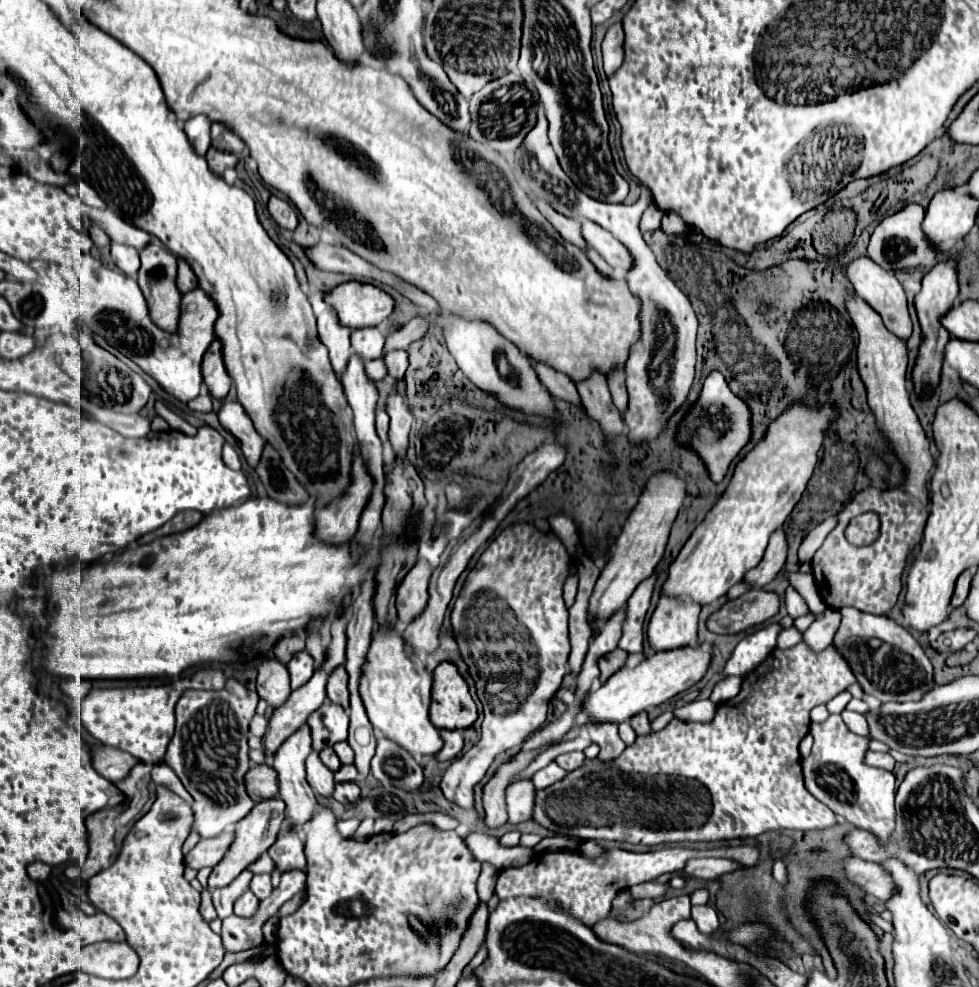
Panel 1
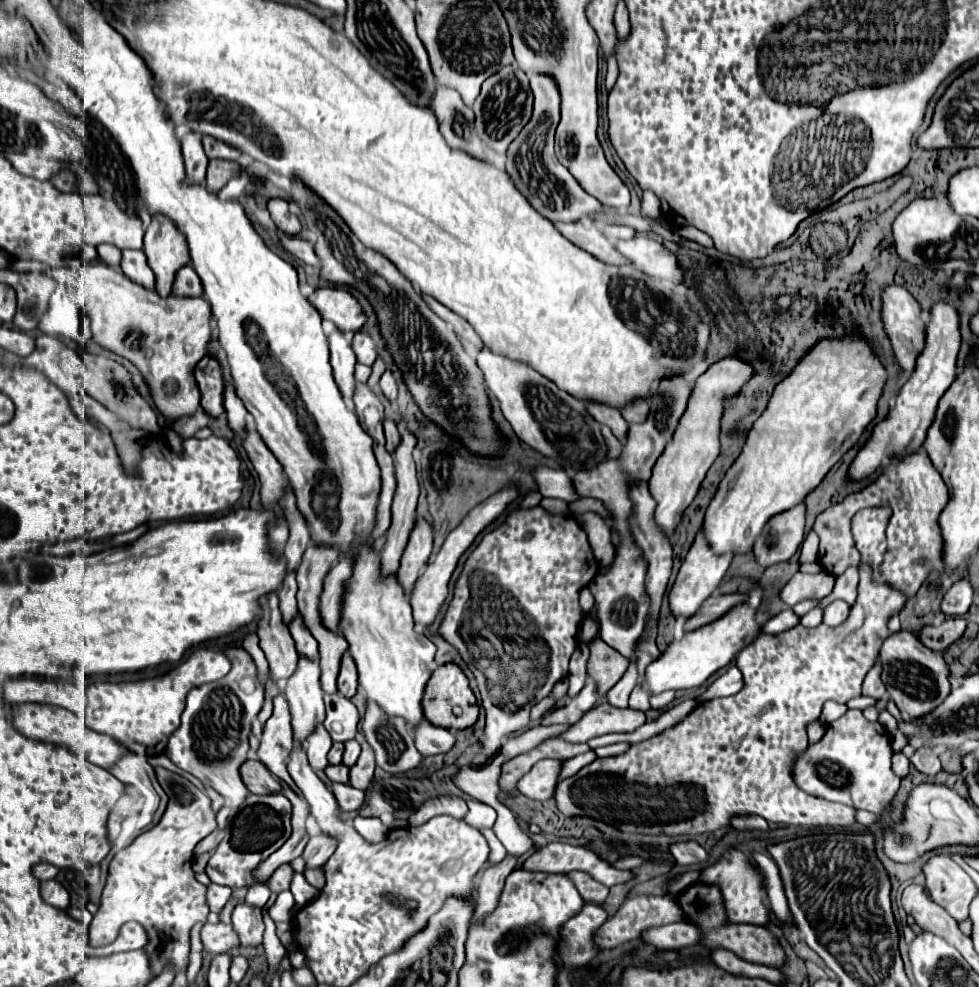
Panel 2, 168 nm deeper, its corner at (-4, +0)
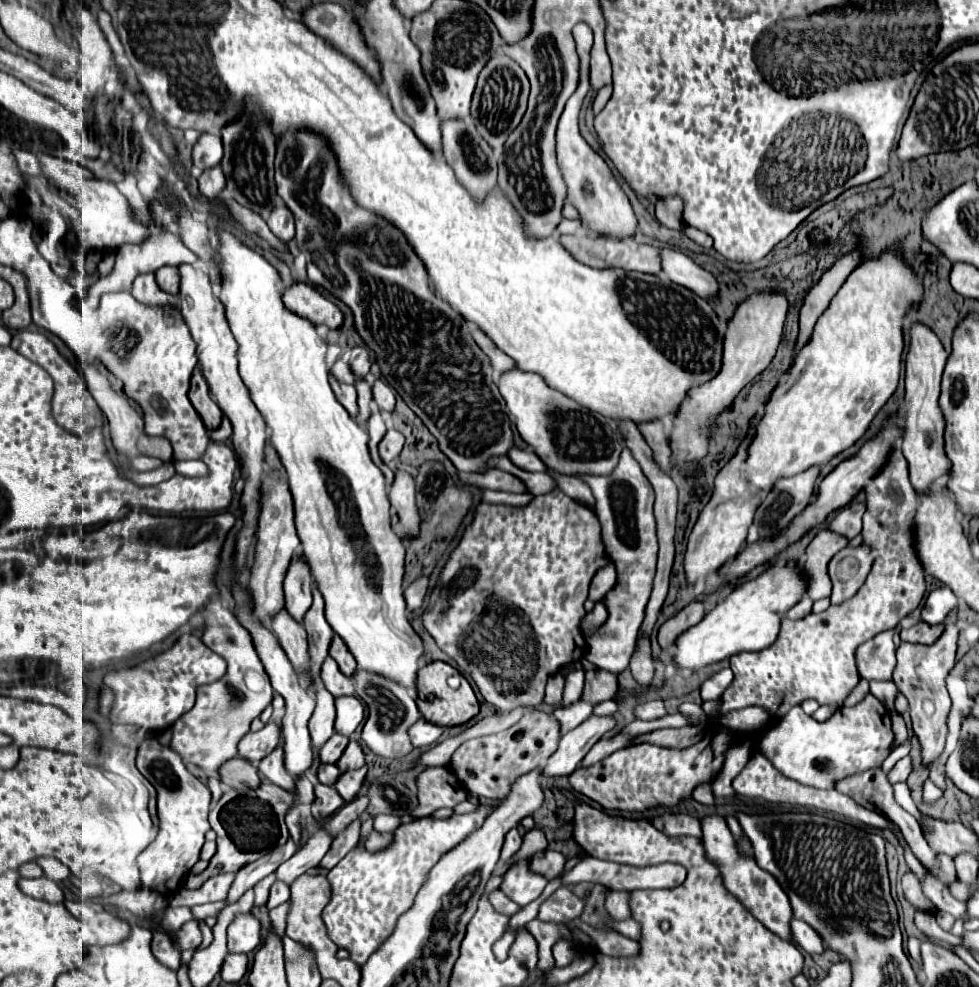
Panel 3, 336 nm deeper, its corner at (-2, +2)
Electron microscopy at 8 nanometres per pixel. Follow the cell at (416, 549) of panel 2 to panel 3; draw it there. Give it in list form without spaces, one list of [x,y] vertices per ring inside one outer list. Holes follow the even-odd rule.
[[[395,468],[395,480],[389,490],[389,500],[403,522],[403,532],[407,536],[417,534],[419,518],[417,518],[417,506],[415,506],[415,480],[409,472]]]

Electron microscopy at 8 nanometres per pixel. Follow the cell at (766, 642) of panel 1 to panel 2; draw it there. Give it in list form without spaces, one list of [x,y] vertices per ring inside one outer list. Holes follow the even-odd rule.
[[[791,608],[779,612],[777,616],[769,618],[763,626],[761,626],[761,634],[769,634],[769,636],[777,636],[789,628],[793,628],[795,624],[799,624],[799,616],[793,614]]]

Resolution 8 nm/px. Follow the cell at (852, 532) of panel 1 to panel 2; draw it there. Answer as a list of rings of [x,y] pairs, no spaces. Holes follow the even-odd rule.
[[[872,507],[865,508],[858,511],[852,518],[851,530],[855,541],[856,548],[861,554],[861,568],[859,568],[859,583],[857,602],[855,606],[851,608],[851,614],[849,618],[839,626],[839,628],[827,628],[825,624],[819,624],[817,628],[803,628],[803,626],[795,626],[787,632],[783,632],[783,636],[759,636],[755,642],[751,642],[749,646],[745,646],[739,654],[737,654],[737,668],[741,666],[741,674],[743,674],[743,690],[737,692],[735,696],[727,696],[727,698],[717,698],[717,700],[707,700],[703,704],[699,704],[689,716],[685,716],[681,722],[677,722],[675,726],[667,728],[665,732],[649,738],[649,740],[643,740],[639,744],[631,744],[627,752],[619,754],[619,756],[611,756],[611,758],[597,758],[593,760],[589,766],[581,768],[575,776],[571,778],[565,778],[563,782],[557,784],[557,790],[555,790],[555,800],[557,800],[557,808],[563,816],[567,818],[593,818],[593,820],[601,820],[605,824],[611,824],[615,826],[617,830],[621,832],[631,832],[631,834],[643,834],[643,836],[661,836],[661,834],[667,834],[667,836],[681,836],[681,834],[691,834],[691,836],[697,836],[697,834],[707,834],[707,832],[715,832],[715,830],[721,830],[721,828],[729,828],[731,826],[731,820],[737,818],[737,816],[761,816],[765,818],[767,822],[775,822],[775,824],[791,824],[791,826],[805,826],[805,828],[815,828],[815,826],[851,826],[855,824],[855,810],[853,808],[847,808],[845,804],[835,804],[835,802],[829,802],[829,800],[823,800],[823,798],[817,798],[817,796],[811,796],[807,792],[803,792],[795,780],[793,780],[793,772],[791,772],[791,764],[795,764],[795,758],[799,754],[805,752],[807,748],[807,724],[817,720],[819,714],[821,714],[821,706],[823,702],[827,700],[837,700],[837,702],[849,702],[851,698],[859,696],[859,688],[861,688],[861,682],[865,678],[865,674],[871,670],[871,666],[875,664],[875,652],[879,652],[879,644],[881,640],[887,638],[889,630],[887,630],[887,620],[889,616],[893,616],[895,612],[899,612],[905,604],[905,596],[897,590],[891,590],[885,579],[881,574],[875,575],[877,572],[877,558],[879,554],[883,552],[883,544],[885,544],[885,531],[891,517],[891,509],[889,507]]]

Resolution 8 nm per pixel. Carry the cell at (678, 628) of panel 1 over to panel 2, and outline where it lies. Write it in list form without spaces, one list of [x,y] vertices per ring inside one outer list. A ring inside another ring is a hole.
[[[699,532],[687,558],[683,560],[683,566],[677,574],[675,584],[669,590],[669,610],[673,616],[683,616],[685,620],[689,620],[691,616],[695,616],[695,612],[701,608],[701,604],[711,596],[711,592],[719,586],[723,574],[727,572],[731,564],[731,556],[715,556],[711,550],[707,550],[707,542],[703,538],[703,534]]]

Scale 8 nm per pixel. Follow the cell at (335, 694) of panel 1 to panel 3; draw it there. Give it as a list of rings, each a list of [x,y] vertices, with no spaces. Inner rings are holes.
[[[337,634],[333,636],[333,642],[331,642],[331,646],[329,646],[329,656],[339,664],[339,668],[341,668],[343,674],[349,674],[349,676],[351,676],[351,674],[355,672],[357,662],[355,662],[353,654],[347,650],[345,642],[343,642]]]

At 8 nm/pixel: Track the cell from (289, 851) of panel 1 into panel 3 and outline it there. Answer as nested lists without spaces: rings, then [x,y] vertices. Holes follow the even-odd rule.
[[[269,722],[263,730],[247,732],[241,738],[239,756],[249,762],[259,762],[261,758],[265,758],[265,754],[269,754],[269,750],[273,750],[273,746],[277,746],[277,742],[279,742],[279,728],[277,724]]]

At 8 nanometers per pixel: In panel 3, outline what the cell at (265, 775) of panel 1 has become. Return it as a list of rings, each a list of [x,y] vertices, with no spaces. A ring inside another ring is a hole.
[[[231,758],[219,768],[221,782],[227,784],[229,788],[235,790],[245,790],[245,788],[257,788],[261,784],[259,770],[255,764],[245,762],[243,758]]]

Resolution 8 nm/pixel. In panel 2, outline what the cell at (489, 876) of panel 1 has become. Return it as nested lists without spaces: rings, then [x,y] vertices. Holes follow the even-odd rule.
[[[483,830],[483,836],[487,838],[487,842],[489,842],[489,848],[491,848],[491,852],[489,852],[489,860],[487,860],[487,866],[497,866],[499,862],[503,862],[505,860],[505,856],[507,856],[507,852],[505,852],[505,848],[503,848],[503,844],[499,842],[499,838],[491,832],[491,830]]]

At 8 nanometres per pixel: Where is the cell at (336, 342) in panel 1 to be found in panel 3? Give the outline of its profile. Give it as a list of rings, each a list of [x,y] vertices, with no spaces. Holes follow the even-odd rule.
[[[331,376],[331,388],[337,394],[337,400],[341,402],[341,406],[345,406],[345,410],[355,418],[357,416],[357,392],[355,386],[349,384],[339,384],[333,376]]]

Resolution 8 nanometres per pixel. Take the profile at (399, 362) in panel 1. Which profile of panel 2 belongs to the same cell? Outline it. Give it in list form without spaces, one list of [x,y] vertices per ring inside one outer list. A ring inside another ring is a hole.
[[[385,370],[383,372],[381,390],[383,390],[387,400],[395,400],[397,398],[397,382],[395,382],[395,376],[393,376],[393,370]]]

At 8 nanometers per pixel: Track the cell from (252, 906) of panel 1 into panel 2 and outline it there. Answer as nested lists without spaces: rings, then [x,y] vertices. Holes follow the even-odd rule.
[[[237,904],[231,920],[235,924],[235,930],[239,932],[239,938],[243,940],[243,946],[259,946],[261,938],[263,938],[263,914],[259,906],[251,906],[251,904]]]

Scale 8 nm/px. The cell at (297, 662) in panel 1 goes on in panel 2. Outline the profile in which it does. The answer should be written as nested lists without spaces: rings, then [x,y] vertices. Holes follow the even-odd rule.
[[[299,616],[289,624],[289,632],[295,640],[295,648],[301,656],[317,662],[319,660],[319,652],[317,652],[317,644],[315,638],[311,636],[311,632],[307,632],[307,628],[303,628],[303,620],[299,620]]]

